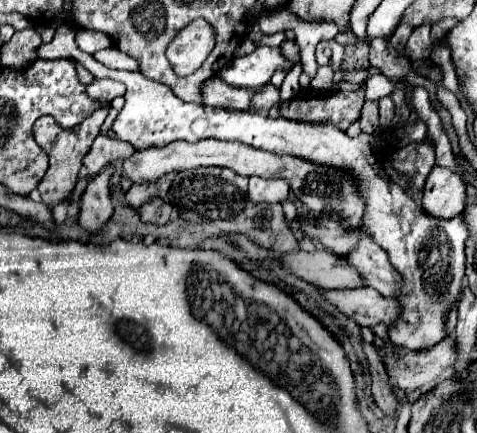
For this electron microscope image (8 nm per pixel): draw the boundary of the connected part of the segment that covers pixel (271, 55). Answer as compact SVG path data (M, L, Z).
M261 45L251 55L237 57L231 63L227 63L227 67L219 71L219 75L229 85L255 89L255 87L267 85L275 71L281 69L289 73L291 67L293 67L293 61L289 61L281 53L281 47Z

